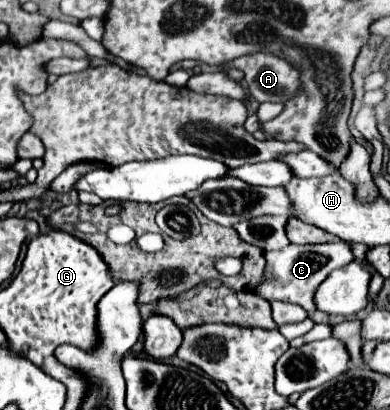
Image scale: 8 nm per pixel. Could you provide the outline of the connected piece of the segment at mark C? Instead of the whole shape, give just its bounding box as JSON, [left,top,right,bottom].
[256,241,354,311]

